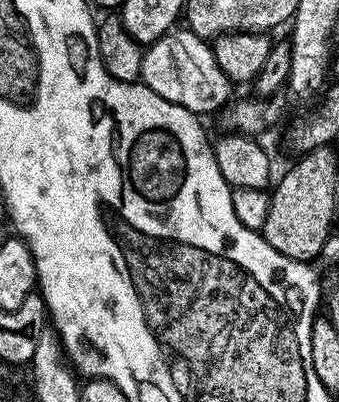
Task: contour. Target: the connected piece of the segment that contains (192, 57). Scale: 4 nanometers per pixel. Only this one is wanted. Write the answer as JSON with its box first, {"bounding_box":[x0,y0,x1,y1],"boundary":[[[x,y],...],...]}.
{"bounding_box":[140,28,234,116],"boundary":[[[187,28],[173,29],[144,50],[140,82],[158,92],[162,100],[170,100],[170,104],[178,104],[197,116],[219,111],[233,97],[234,89],[232,79],[218,64],[211,45]]]}

